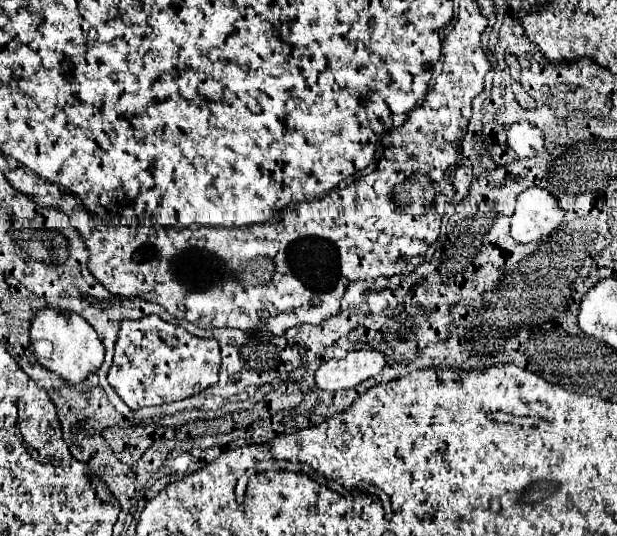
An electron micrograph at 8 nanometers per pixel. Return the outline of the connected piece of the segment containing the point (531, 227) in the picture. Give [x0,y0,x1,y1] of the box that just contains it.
[511,187,565,243]

